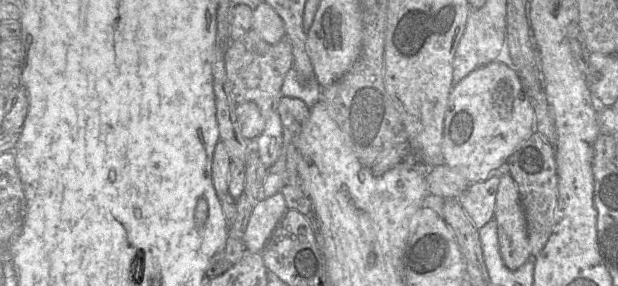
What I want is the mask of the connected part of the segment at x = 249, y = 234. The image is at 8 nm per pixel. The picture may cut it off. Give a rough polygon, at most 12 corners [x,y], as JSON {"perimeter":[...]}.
{"perimeter":[[282,192],[259,199],[242,240],[261,253],[287,210]]}

